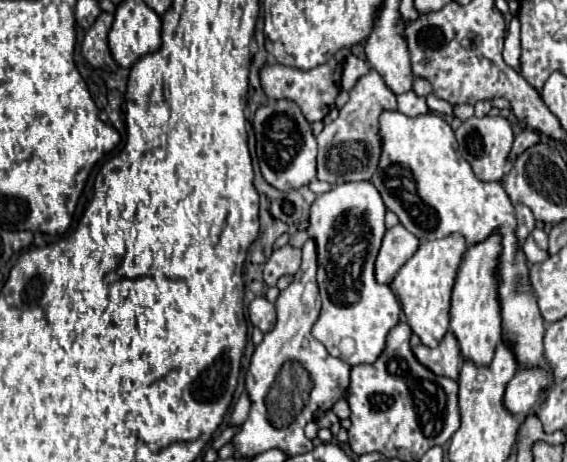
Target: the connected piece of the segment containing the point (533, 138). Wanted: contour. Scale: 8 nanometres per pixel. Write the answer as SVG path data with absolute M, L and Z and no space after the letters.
M525 129L523 133L519 133L515 137L515 143L513 143L513 151L511 151L511 157L517 157L519 153L523 153L525 149L529 149L531 145L537 145L541 141L541 135L533 129Z

